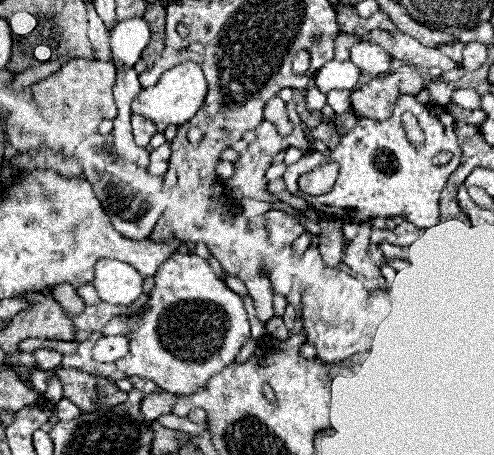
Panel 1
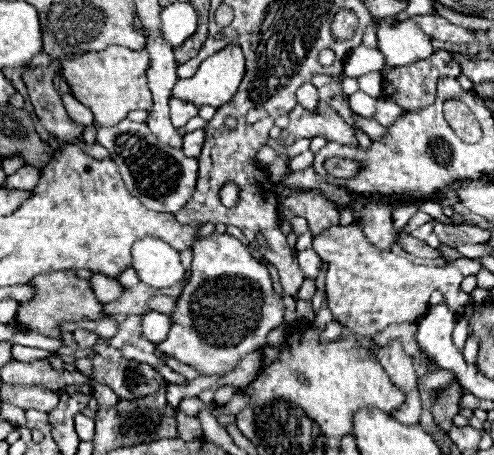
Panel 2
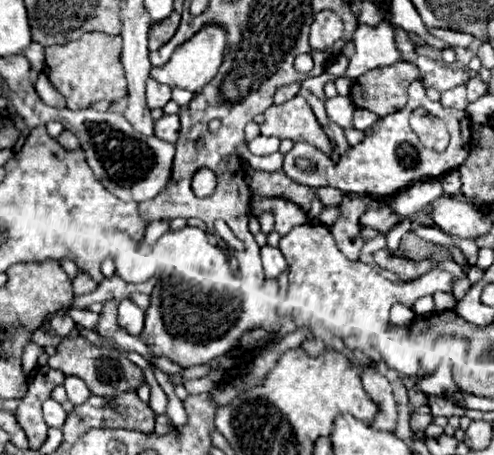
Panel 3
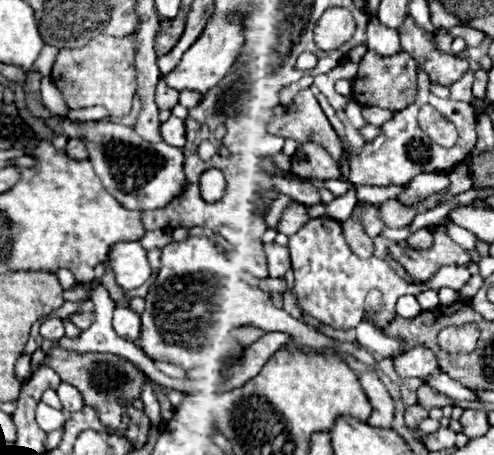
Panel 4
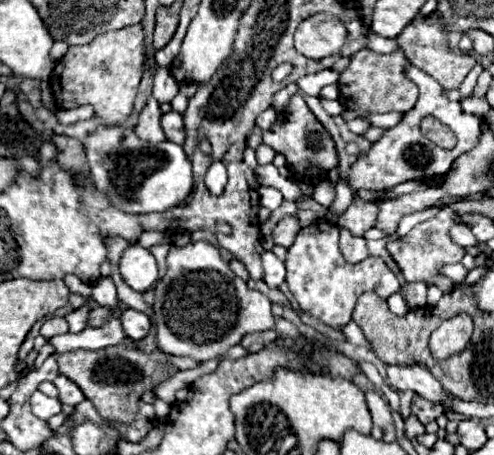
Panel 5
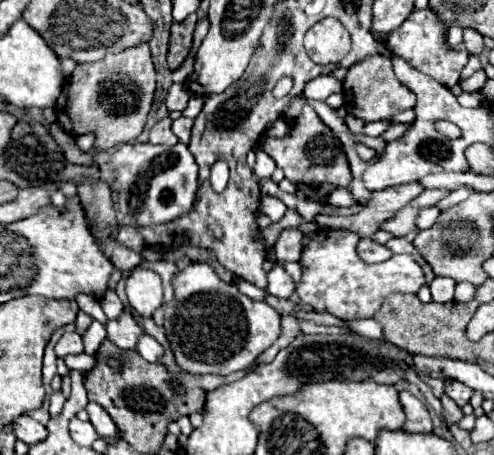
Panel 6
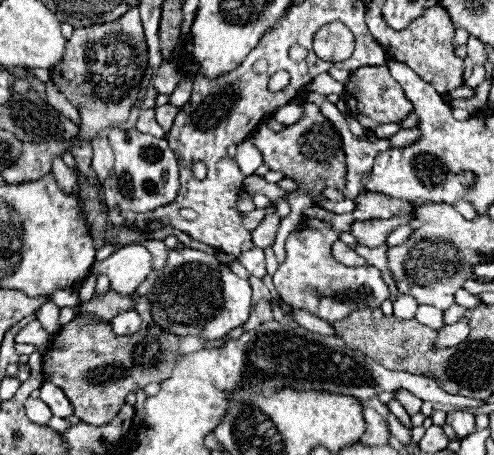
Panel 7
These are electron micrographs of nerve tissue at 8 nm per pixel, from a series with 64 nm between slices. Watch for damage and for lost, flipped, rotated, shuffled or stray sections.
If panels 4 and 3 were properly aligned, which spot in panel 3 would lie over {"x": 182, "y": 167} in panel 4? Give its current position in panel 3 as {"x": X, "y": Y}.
{"x": 175, "y": 160}

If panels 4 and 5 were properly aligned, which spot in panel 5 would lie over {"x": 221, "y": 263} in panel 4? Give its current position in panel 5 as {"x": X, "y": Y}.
{"x": 221, "y": 260}

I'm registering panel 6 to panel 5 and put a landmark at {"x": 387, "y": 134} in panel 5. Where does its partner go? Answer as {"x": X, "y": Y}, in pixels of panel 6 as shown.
{"x": 395, "y": 135}

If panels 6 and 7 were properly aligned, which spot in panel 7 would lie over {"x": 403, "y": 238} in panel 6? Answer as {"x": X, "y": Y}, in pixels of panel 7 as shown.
{"x": 374, "y": 250}

